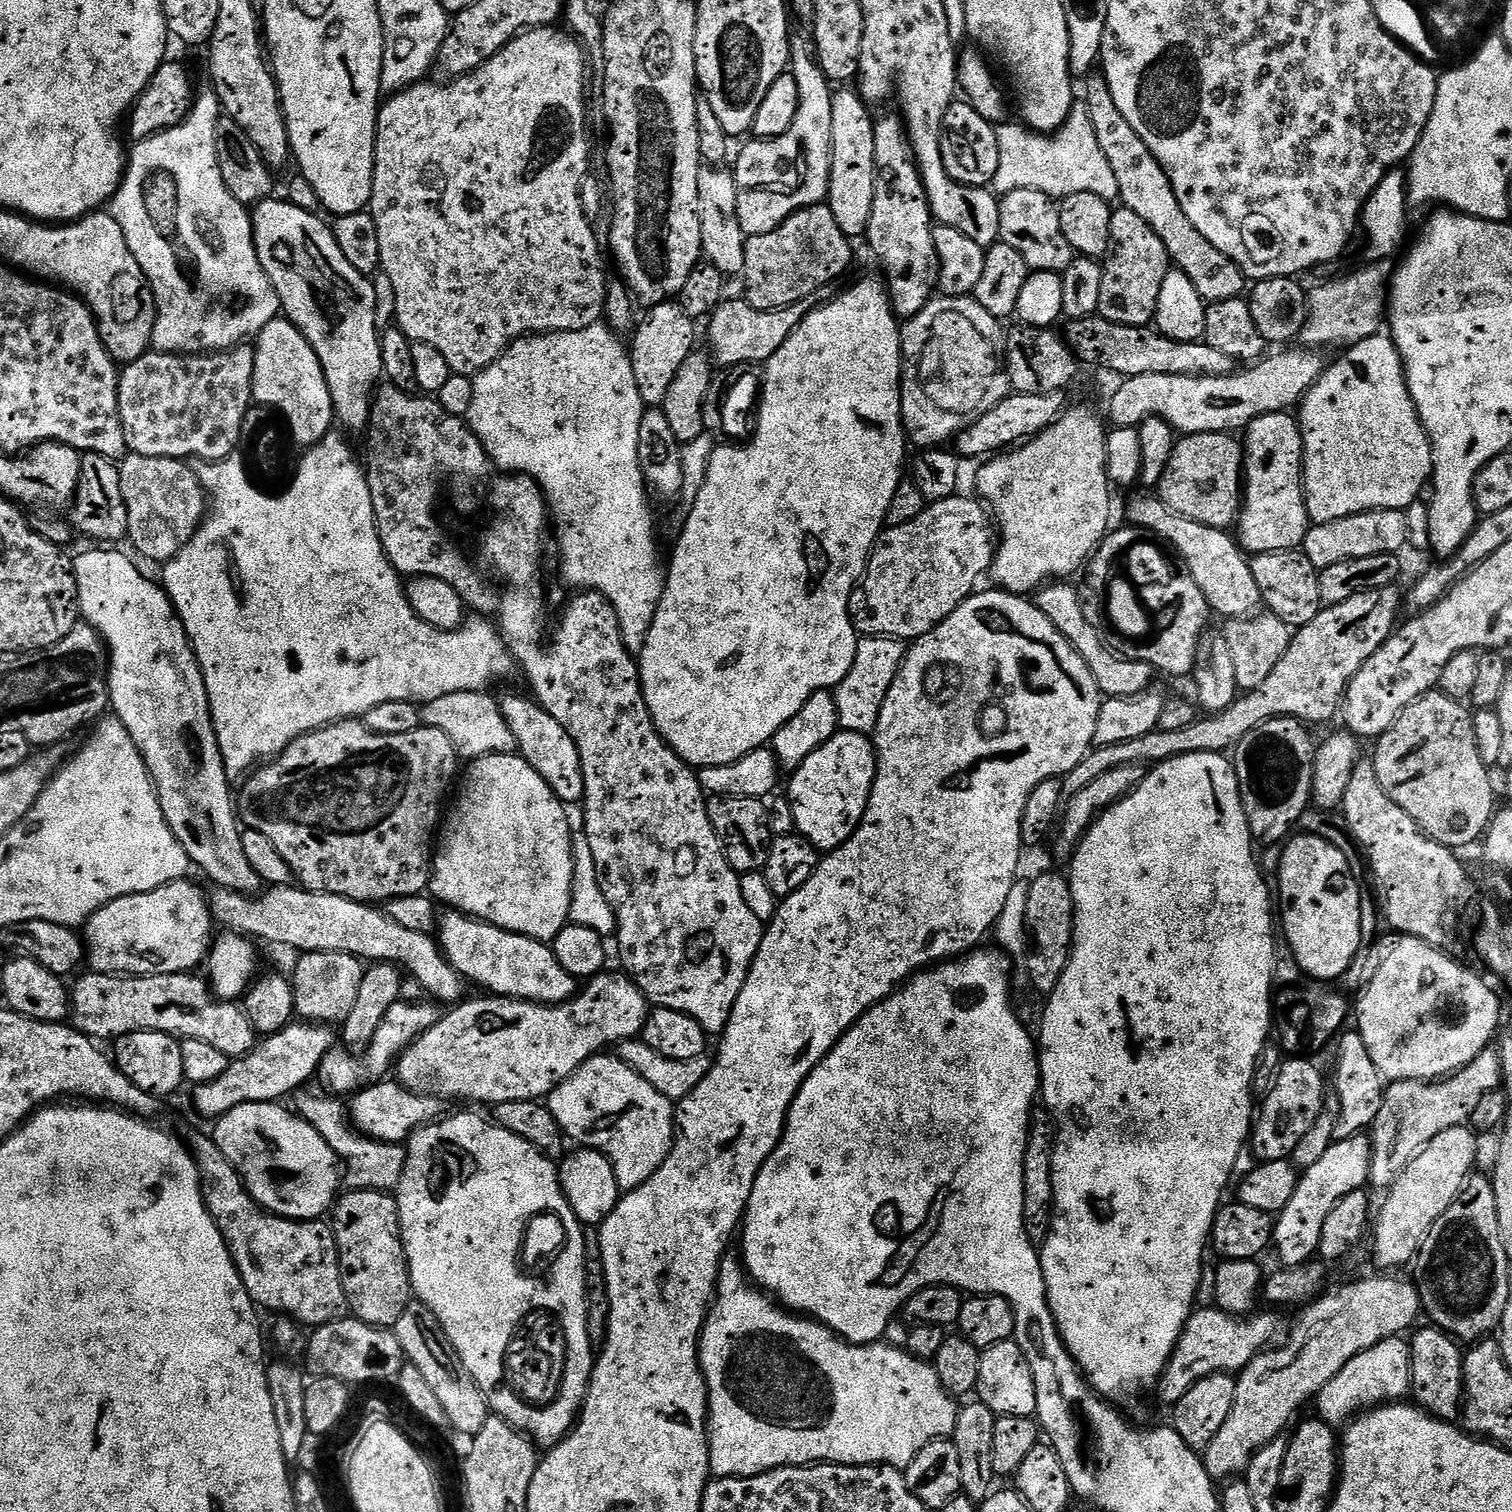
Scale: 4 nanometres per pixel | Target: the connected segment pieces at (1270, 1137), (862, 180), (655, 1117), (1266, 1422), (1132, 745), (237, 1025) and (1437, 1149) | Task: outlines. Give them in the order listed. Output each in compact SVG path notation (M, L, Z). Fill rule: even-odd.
M1288 1058L1281 1063L1275 1086L1263 1097L1264 1105L1259 1105L1254 1116L1250 1152L1252 1148L1257 1161L1289 1159L1306 1130L1314 1126L1314 1118L1318 1118L1324 1105L1326 1089L1323 1074L1312 1063L1308 1058Z
M837 91L832 97L834 106L830 134L832 135L832 161L830 162L830 182L828 183L828 209L834 214L834 222L850 238L863 237L868 230L870 214L874 210L874 190L876 189L876 163L874 162L874 116L871 116L869 105L860 97L859 91Z
M614 1054L591 1056L573 1076L566 1078L547 1096L546 1103L569 1141L577 1140L577 1145L600 1152L612 1163L616 1181L622 1190L642 1186L642 1182L646 1182L646 1178L650 1178L662 1162L666 1162L672 1149L676 1132L673 1101L658 1094L658 1090L650 1086L642 1074L630 1070L630 1066Z
M1396 1274L1376 1275L1380 1276L1368 1276L1365 1280L1356 1280L1353 1284L1338 1289L1333 1296L1324 1294L1313 1299L1304 1308L1305 1312L1290 1324L1290 1331L1283 1343L1261 1352L1238 1373L1234 1410L1230 1410L1230 1418L1226 1418L1226 1423L1222 1425L1222 1430L1218 1430L1214 1442L1210 1442L1210 1446L1202 1452L1204 1468L1211 1474L1213 1481L1224 1482L1247 1472L1254 1454L1258 1454L1262 1446L1277 1439L1283 1433L1280 1431L1297 1419L1296 1411L1307 1400L1309 1403L1315 1398L1322 1390L1322 1386L1326 1386L1326 1382L1330 1382L1330 1378L1334 1378L1334 1374L1338 1374L1338 1370L1342 1370L1342 1366L1346 1366L1346 1362L1350 1362L1354 1354L1370 1350L1370 1346L1388 1340L1391 1336L1404 1334L1416 1319L1421 1319L1420 1296L1411 1279L1399 1280L1396 1277L1399 1275Z
M1393 586L1382 590L1368 590L1366 594L1354 594L1354 598L1346 598L1346 602L1321 607L1314 622L1295 629L1286 654L1278 658L1278 666L1270 670L1266 682L1241 695L1226 710L1207 718L1197 718L1183 730L1157 730L1142 734L1142 738L1134 738L1130 742L1091 749L1082 762L1062 778L1062 798L1065 802L1068 801L1082 787L1118 766L1155 766L1186 754L1227 753L1235 749L1236 744L1242 742L1246 734L1250 734L1250 730L1262 726L1262 722L1275 720L1278 716L1289 716L1305 726L1324 724L1335 716L1337 719L1348 683L1388 641L1401 619L1402 592L1398 589L1399 587Z
M91 970L85 973L84 980L73 983L70 988L70 1020L80 1033L97 1042L111 1041L131 1032L154 1030L185 1040L204 1040L229 1058L244 1056L258 1043L258 1034L252 1029L243 1007L217 998L196 974L107 976Z
M1468 1126L1442 1130L1426 1146L1426 1150L1412 1159L1392 1187L1387 1189L1384 1205L1379 1205L1374 1216L1374 1231L1371 1233L1372 1256L1377 1269L1400 1270L1403 1264L1415 1261L1420 1243L1442 1214L1454 1202L1473 1175L1476 1164L1476 1140L1473 1129ZM1376 1232L1376 1233L1375 1233Z

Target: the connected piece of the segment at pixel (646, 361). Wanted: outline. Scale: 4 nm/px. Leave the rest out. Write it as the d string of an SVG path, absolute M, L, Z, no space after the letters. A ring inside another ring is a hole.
M679 303L654 304L643 313L636 331L630 340L632 357L632 373L638 386L641 405L663 405L666 394L670 394L670 386L674 382L674 374L682 367L682 362L697 347L697 321L680 308Z

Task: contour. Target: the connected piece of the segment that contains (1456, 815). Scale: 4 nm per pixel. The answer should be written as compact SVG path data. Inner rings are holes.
M1433 690L1426 693L1425 696L1419 696L1413 704L1400 711L1400 716L1390 726L1390 730L1386 730L1375 741L1376 753L1371 753L1370 756L1374 770L1378 774L1378 782L1382 782L1382 790L1386 790L1386 794L1390 794L1390 798L1394 802L1398 802L1398 806L1402 806L1402 810L1406 810L1406 814L1410 814L1410 818L1414 818L1414 822L1429 838L1453 850L1461 850L1460 848L1474 843L1476 839L1477 843L1487 833L1488 826L1491 824L1494 815L1494 807L1492 808L1492 780L1488 777L1490 768L1489 765L1482 762L1482 754L1478 754L1478 742L1474 738L1472 718L1473 713L1461 701L1450 698L1445 692Z

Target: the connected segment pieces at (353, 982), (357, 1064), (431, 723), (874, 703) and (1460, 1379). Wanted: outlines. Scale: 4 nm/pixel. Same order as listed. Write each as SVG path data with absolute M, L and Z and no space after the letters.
M305 952L296 969L290 972L296 1016L309 1024L343 1025L358 999L358 990L366 971L365 961L341 952Z
M423 999L418 1001L417 1004L397 1002L389 1006L386 1010L386 1018L382 1018L382 1022L374 1034L371 1044L368 1045L363 1053L363 1056L365 1055L364 1060L359 1060L356 1057L359 1055L345 1050L343 1047L331 1048L326 1054L326 1058L322 1058L320 1063L318 1081L320 1080L321 1086L319 1085L319 1087L333 1098L348 1098L365 1087L369 1083L370 1078L387 1077L384 1075L387 1072L389 1075L395 1069L396 1062L400 1059L402 1053L419 1036L426 1034L426 1030L430 1030L430 1026L434 1026L440 1020L442 1015L441 1005L433 1002L431 999Z
M459 692L446 694L446 698L434 698L434 702L420 708L420 723L425 728L437 728L450 738L457 757L471 762L481 756L506 756L517 751L516 739L506 726L506 718L500 709L500 701L488 692Z
M877 636L857 639L854 666L850 666L850 674L834 690L840 728L845 732L875 733L878 718L882 714L882 706L886 702L886 694L890 694L890 686L904 665L906 644L903 640L894 640L891 636Z
M1424 1326L1416 1337L1411 1337L1410 1347L1411 1399L1429 1416L1435 1416L1438 1420L1455 1421L1461 1415L1464 1403L1464 1352L1461 1345L1442 1329Z

